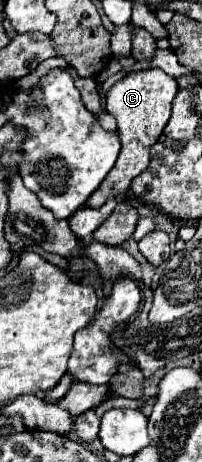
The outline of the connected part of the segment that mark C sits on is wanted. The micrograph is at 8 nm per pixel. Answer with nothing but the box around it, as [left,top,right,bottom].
[87,68,179,208]

